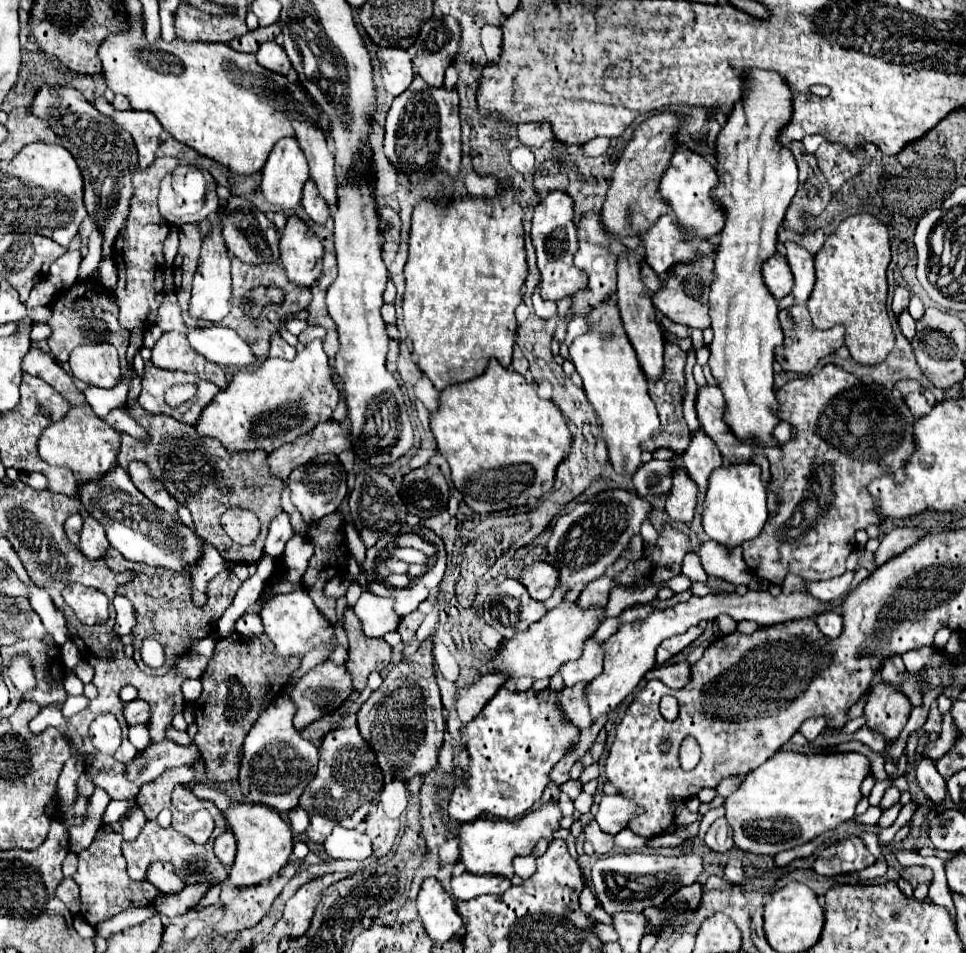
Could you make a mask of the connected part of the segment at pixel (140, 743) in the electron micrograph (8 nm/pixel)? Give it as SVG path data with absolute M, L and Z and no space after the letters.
M135 725L129 727L129 741L139 749L147 749L149 747L149 733L147 733L147 725Z

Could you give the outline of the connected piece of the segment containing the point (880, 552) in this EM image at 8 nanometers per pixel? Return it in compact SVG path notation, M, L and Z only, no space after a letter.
M897 527L893 531L889 531L883 539L879 549L875 551L875 563L877 567L891 561L893 557L901 555L905 549L909 549L911 545L915 545L919 539L923 539L923 535L927 535L925 529L915 529L915 527Z

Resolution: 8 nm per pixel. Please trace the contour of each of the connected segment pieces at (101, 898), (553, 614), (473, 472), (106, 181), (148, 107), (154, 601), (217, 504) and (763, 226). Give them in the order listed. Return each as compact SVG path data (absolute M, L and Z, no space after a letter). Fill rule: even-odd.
M101 827L91 847L79 853L79 869L73 875L73 881L81 889L81 917L91 925L97 925L99 921L109 919L129 907L145 907L147 903L151 903L151 899L159 895L159 891L151 883L129 879L123 865L121 843L121 833L109 827Z
M561 601L541 621L533 623L527 631L517 633L513 639L505 641L495 653L495 659L499 667L503 667L503 673L507 673L509 677L521 677L521 675L529 675L533 679L553 677L559 665L575 661L583 653L583 645L599 629L601 617L603 617L601 607L581 609L575 601L573 603Z
M491 359L487 371L471 381L449 385L439 393L439 405L429 417L431 433L435 435L437 451L451 467L451 481L463 495L463 501L477 513L507 511L525 505L529 499L539 499L553 487L557 465L565 459L571 445L571 431L553 401L545 401L535 393L535 383L527 383L517 371L509 371Z
M43 85L33 101L31 111L51 123L51 129L59 135L61 145L67 147L75 157L85 181L85 207L89 217L99 225L99 231L103 235L101 255L107 257L113 249L115 239L119 237L119 233L123 233L127 209L131 209L131 177L137 169L137 149L133 137L123 127L115 125L111 117L101 115L77 89Z
M143 15L127 17L127 27L111 33L111 37L99 45L99 59L101 77L113 93L125 95L135 111L153 113L177 141L215 159L235 175L253 175L263 169L273 145L283 137L295 135L291 117L319 123L317 111L307 95L285 75L263 69L255 55L233 51L225 43L185 43L179 39L171 43L163 39L147 41L147 37L143 37Z
M115 549L107 551L105 561L111 569L133 569L135 571L133 581L119 585L117 593L125 595L135 607L135 615L137 615L137 625L133 627L135 643L143 643L145 639L153 637L165 647L165 663L161 667L163 671L167 671L171 665L175 665L177 657L181 657L191 647L191 641L207 637L207 635L213 633L219 617L233 603L233 597L235 597L235 593L241 585L239 577L231 569L225 569L219 575L215 575L213 581L209 583L207 605L195 607L191 603L191 579L189 577L179 575L179 573L173 575L173 573L167 573L163 569L157 569L157 567L143 565L143 563L131 563L121 553L117 553ZM167 649L171 649L171 651L167 651ZM173 649L177 649L177 651L173 651Z
M137 403L133 407L127 407L129 415L143 425L149 431L147 443L141 443L133 437L127 437L121 433L123 443L119 451L119 465L127 469L131 461L143 461L149 465L153 475L163 483L163 487L177 499L177 503L185 505L193 515L193 525L199 531L199 535L213 545L225 561L237 561L237 563L255 563L263 555L263 543L269 531L271 521L283 511L281 509L281 491L285 487L279 477L275 477L267 465L267 453L265 451L251 451L251 453L235 453L229 455L227 449L217 441L209 437L199 437L193 425L181 423L169 415L153 415L141 409ZM241 507L255 511L261 519L261 535L253 545L241 547L235 545L227 537L227 533L221 529L221 515L227 509Z
M747 69L747 89L743 93L743 99L739 99L731 113L727 115L727 123L725 127L721 127L719 135L717 135L717 175L719 175L719 183L717 187L713 189L713 197L725 207L725 227L723 231L719 233L719 245L717 245L717 253L715 253L715 281L711 285L711 295L709 295L709 315L711 315L711 329L715 333L711 345L709 345L709 351L711 351L711 357L709 357L709 367L715 375L715 379L719 381L719 387L723 391L723 397L725 397L725 403L727 403L727 411L725 411L725 423L731 427L731 431L739 437L739 439L745 439L745 437L755 437L759 441L759 449L761 453L765 451L765 447L769 445L779 445L773 437L771 437L771 431L773 427L779 423L779 417L775 415L775 391L773 391L773 359L775 359L775 347L783 343L783 333L781 333L781 327L779 327L779 321L777 321L777 301L771 297L771 291L767 289L767 285L763 285L763 277L761 277L761 267L763 267L763 261L767 261L767 257L773 257L777 253L777 227L781 225L783 217L785 217L785 211L797 191L797 165L795 165L795 157L793 153L781 145L779 141L779 131L789 123L791 119L791 113L793 113L793 93L787 85L787 81L783 81L783 77L779 77L779 73L773 73L773 71L765 71L765 69Z

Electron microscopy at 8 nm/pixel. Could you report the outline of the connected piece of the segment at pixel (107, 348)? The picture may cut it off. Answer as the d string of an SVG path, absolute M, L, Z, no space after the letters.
M111 343L77 347L69 357L69 367L75 379L91 387L111 389L121 377L117 349Z

